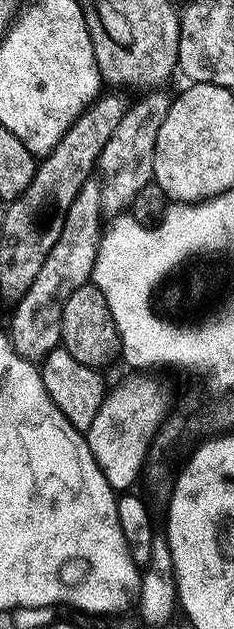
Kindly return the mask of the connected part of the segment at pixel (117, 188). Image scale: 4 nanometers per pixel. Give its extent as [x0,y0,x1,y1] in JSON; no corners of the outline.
[97,92,171,216]

